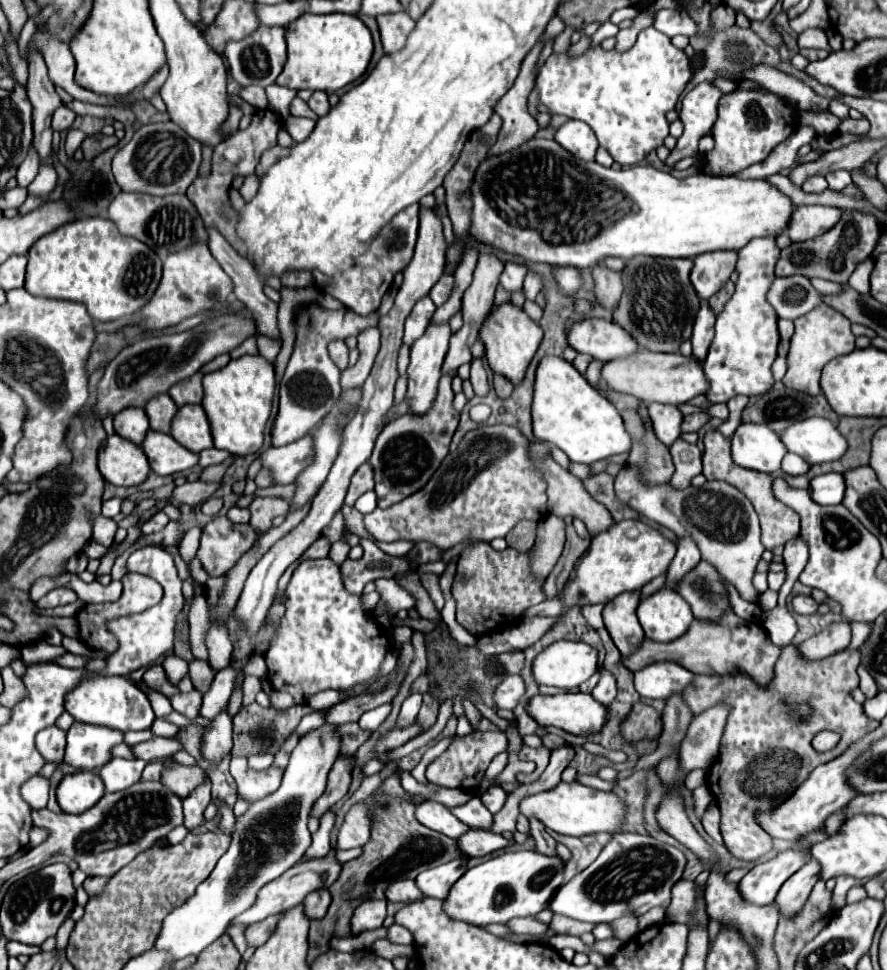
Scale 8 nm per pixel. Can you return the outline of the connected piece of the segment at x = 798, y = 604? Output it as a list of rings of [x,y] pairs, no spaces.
[[[796,596],[794,598],[794,610],[798,614],[816,614],[818,612],[818,602],[810,596]]]

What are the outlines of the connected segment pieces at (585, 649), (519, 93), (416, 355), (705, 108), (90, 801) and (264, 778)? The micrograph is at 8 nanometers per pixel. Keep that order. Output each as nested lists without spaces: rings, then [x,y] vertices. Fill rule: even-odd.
[[[560,640],[534,660],[534,678],[542,686],[576,690],[598,670],[598,652],[584,642]]]
[[[540,38],[540,40],[536,42],[536,46],[528,52],[528,56],[524,58],[522,68],[520,68],[520,74],[518,74],[514,86],[512,86],[500,100],[498,100],[500,104],[494,106],[494,112],[502,118],[502,128],[500,128],[500,134],[498,134],[496,144],[490,148],[490,154],[504,154],[506,150],[514,150],[514,148],[520,146],[522,142],[530,140],[530,138],[538,132],[538,128],[540,128],[540,126],[536,124],[536,120],[528,114],[528,96],[530,96],[530,92],[532,92],[532,88],[534,88],[534,80],[536,80],[536,64],[538,64],[542,46],[544,46],[544,42],[542,42],[542,38]]]
[[[430,322],[428,328],[424,330],[424,334],[414,340],[414,344],[410,346],[410,366],[408,366],[408,392],[406,398],[412,406],[412,414],[424,414],[428,410],[428,406],[432,406],[434,398],[436,398],[436,386],[440,380],[440,368],[442,368],[442,360],[448,352],[448,338],[450,338],[452,330],[450,324],[434,324]]]
[[[700,82],[682,98],[680,120],[684,124],[684,134],[678,138],[676,148],[670,152],[666,160],[668,166],[674,166],[686,156],[698,154],[698,140],[708,134],[708,130],[716,122],[716,108],[720,96],[722,90],[716,88],[712,82]]]
[[[88,770],[64,776],[56,790],[58,804],[66,814],[82,814],[84,810],[94,806],[104,794],[106,790],[102,778]]]
[[[244,756],[230,760],[230,774],[234,776],[234,780],[238,784],[238,796],[248,800],[250,804],[272,794],[282,782],[280,768],[270,766],[262,772],[256,772],[248,766],[248,758],[244,758]]]

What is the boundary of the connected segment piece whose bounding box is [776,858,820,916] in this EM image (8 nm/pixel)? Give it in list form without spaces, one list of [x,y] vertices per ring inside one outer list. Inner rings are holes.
[[[810,858],[796,874],[792,874],[792,878],[788,878],[788,882],[784,882],[778,892],[776,902],[780,904],[784,916],[794,916],[804,906],[816,880],[820,880],[820,864]]]

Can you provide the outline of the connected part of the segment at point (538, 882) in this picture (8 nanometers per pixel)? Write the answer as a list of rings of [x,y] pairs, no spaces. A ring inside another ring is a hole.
[[[518,850],[494,856],[470,868],[452,888],[444,900],[444,910],[450,918],[486,926],[492,922],[506,924],[516,916],[534,916],[548,906],[554,892],[564,878],[564,860],[560,856],[546,856],[538,850]]]

